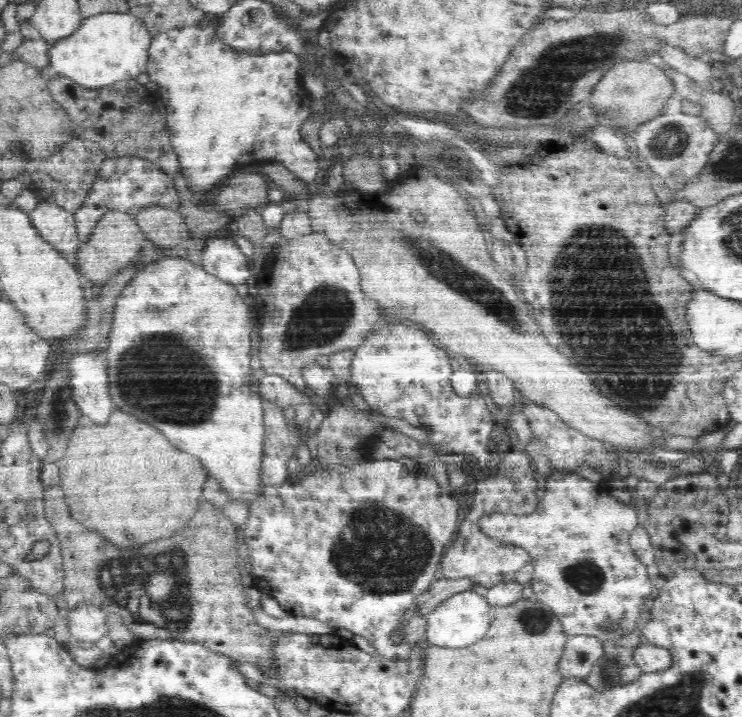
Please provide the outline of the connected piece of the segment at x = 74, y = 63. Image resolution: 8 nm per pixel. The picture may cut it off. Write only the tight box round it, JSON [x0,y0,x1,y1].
[49,12,152,88]

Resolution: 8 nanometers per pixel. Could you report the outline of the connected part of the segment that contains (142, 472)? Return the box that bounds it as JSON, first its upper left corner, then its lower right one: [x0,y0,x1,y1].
[57,410,208,548]

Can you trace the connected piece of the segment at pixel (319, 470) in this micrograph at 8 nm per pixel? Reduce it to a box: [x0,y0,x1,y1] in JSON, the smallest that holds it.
[243,460,457,660]

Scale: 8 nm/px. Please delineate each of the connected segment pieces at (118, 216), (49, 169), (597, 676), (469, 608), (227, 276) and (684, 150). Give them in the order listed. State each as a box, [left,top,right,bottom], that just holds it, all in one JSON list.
[[77,210,147,284],[24,135,105,213],[583,632,643,691],[425,589,490,648],[199,238,252,285],[631,111,719,188]]

